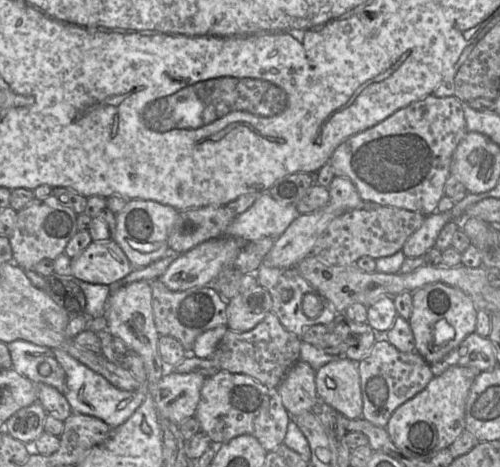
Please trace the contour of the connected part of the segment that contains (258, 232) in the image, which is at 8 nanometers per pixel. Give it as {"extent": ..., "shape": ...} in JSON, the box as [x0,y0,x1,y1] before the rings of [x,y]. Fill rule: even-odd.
{"extent":[225,193,299,242],"shape":[[[260,193],[254,204],[228,226],[225,236],[246,242],[264,237],[278,238],[299,215],[295,205],[283,205],[268,193]]]}

